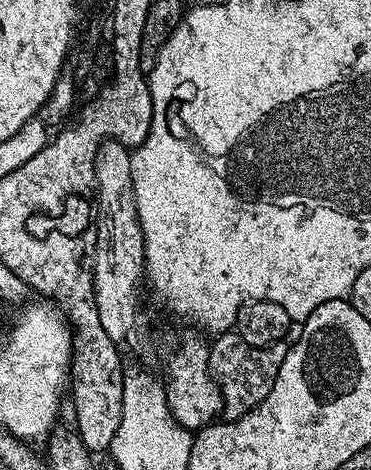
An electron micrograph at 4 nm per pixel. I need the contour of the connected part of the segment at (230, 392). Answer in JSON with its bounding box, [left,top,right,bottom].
[210,331,288,421]

